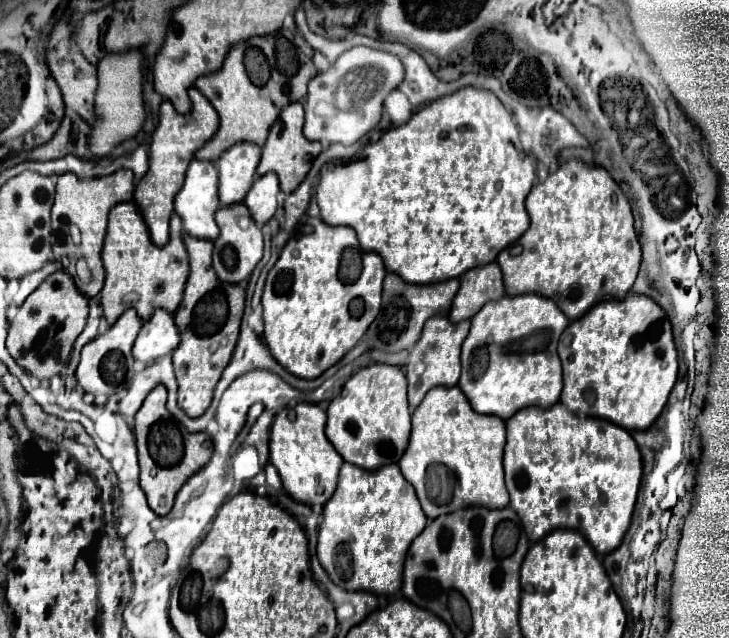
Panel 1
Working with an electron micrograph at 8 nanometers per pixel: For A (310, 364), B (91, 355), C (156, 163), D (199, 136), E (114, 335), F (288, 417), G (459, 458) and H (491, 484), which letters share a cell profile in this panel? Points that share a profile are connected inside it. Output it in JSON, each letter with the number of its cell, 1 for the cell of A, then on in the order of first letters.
{"A":1,"B":2,"C":3,"D":3,"E":2,"F":4,"G":5,"H":5}

